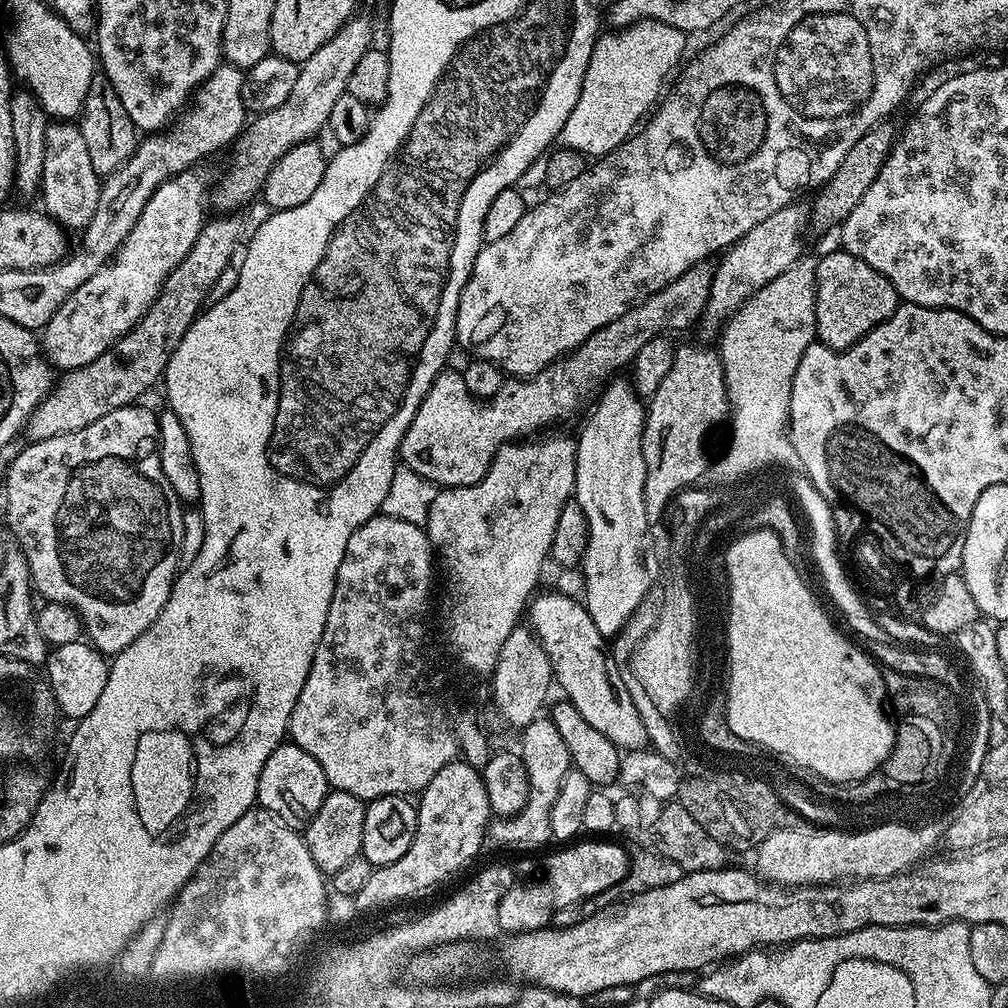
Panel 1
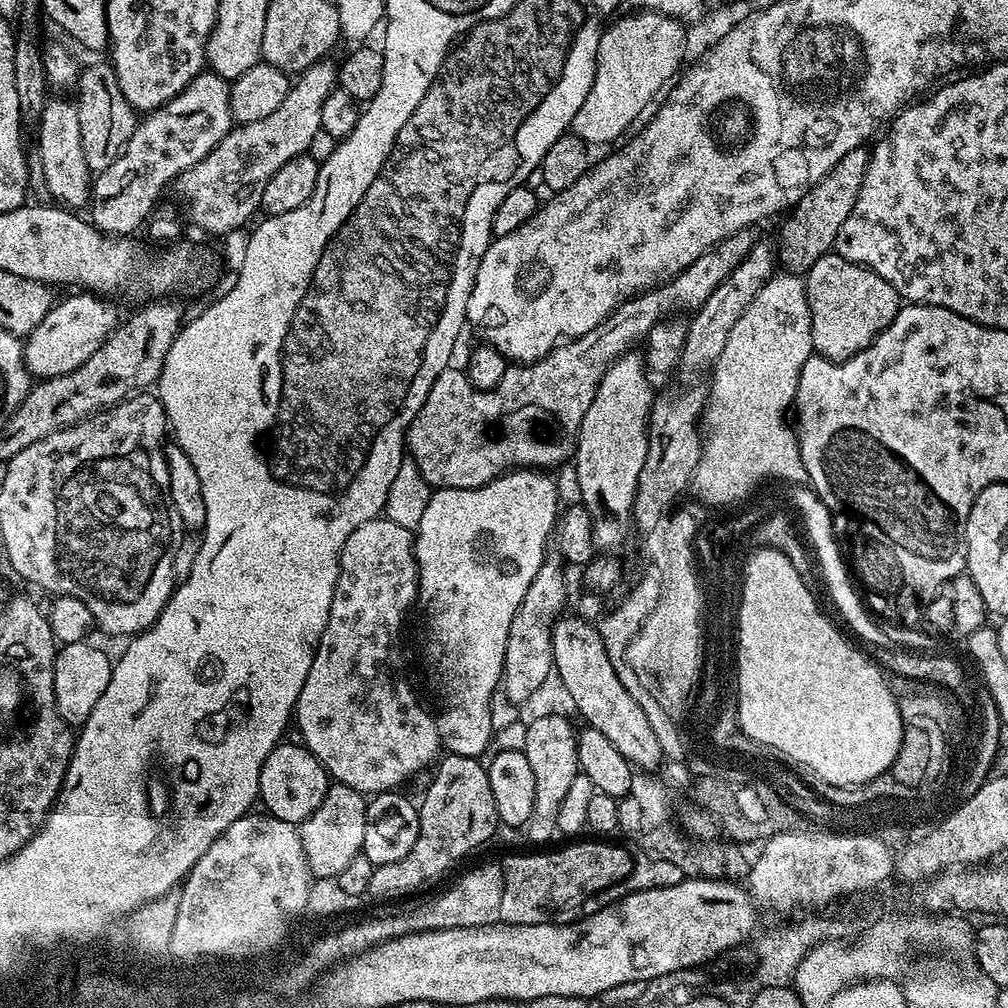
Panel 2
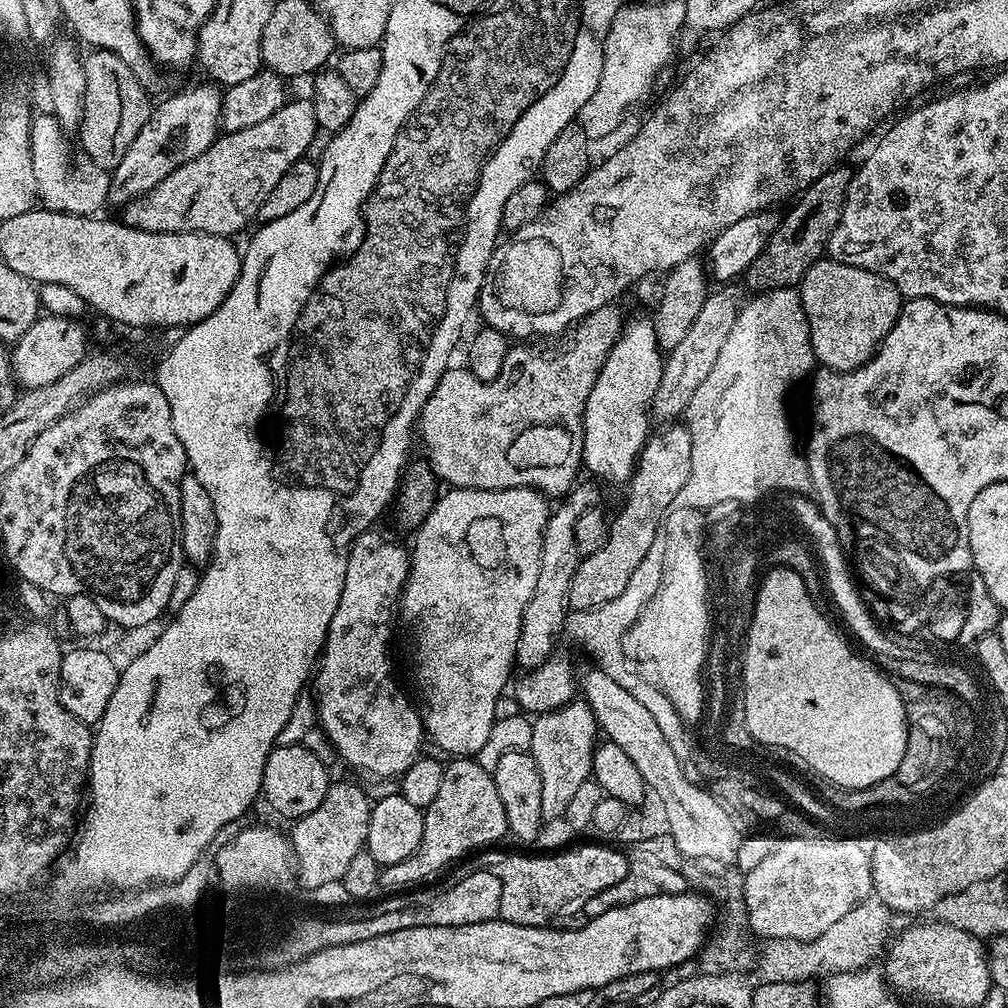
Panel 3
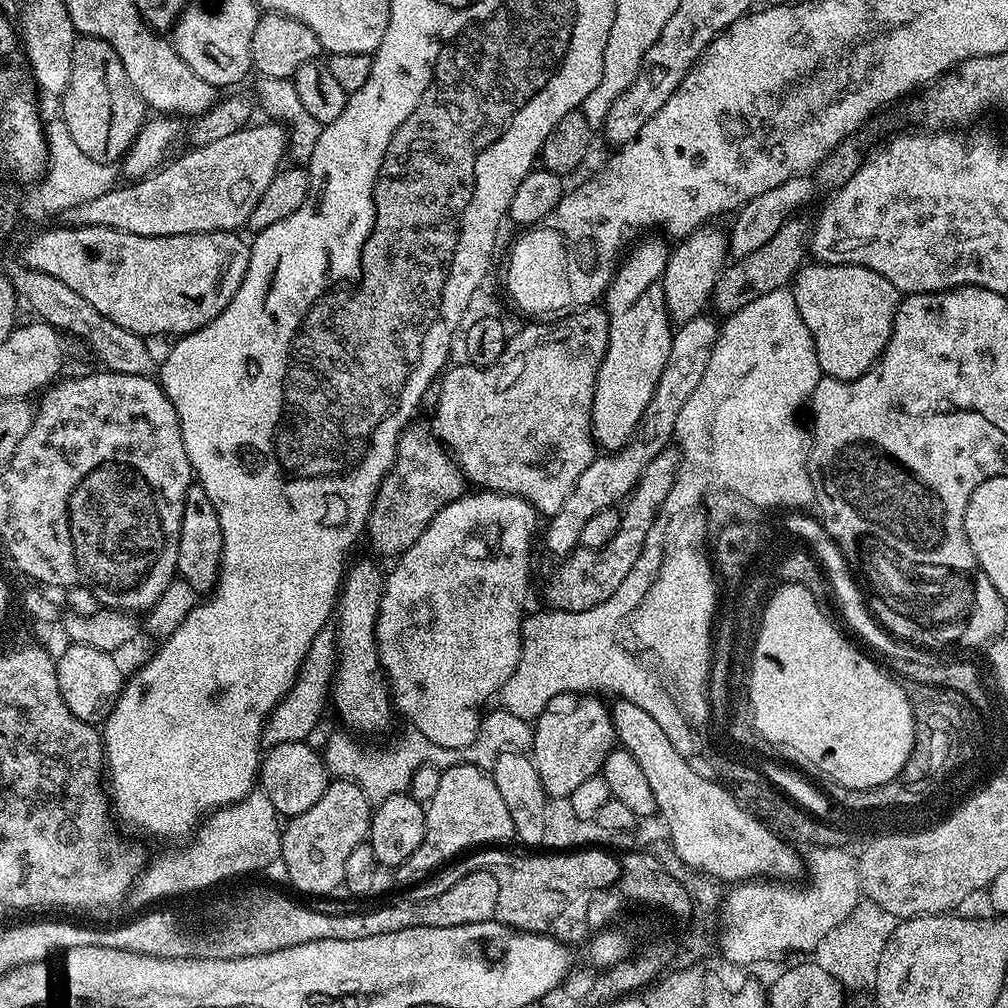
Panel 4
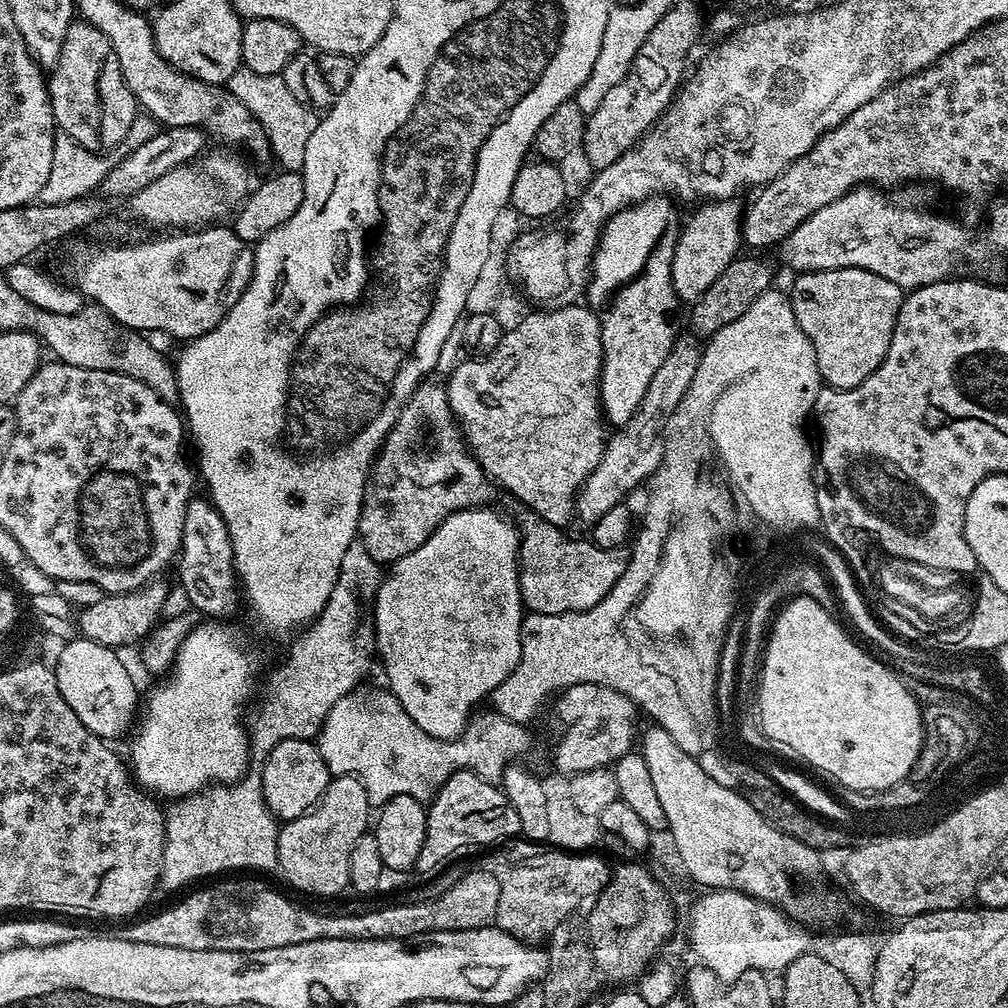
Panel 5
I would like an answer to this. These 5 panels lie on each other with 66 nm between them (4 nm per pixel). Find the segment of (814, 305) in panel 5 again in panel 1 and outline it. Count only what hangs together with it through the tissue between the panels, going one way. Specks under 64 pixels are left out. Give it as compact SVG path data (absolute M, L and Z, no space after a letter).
M837 250L816 260L816 340L827 348L854 346L870 330L890 319L900 303L892 283L862 258Z

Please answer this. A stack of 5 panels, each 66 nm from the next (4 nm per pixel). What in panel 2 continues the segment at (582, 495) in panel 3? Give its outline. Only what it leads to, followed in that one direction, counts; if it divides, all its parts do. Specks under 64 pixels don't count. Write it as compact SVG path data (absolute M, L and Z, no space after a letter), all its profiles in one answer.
M549 551L542 566L538 566L538 574L534 574L534 582L530 582L530 590L526 590L526 598L522 598L522 606L518 606L518 614L514 614L514 622L510 622L502 692L516 704L530 699L547 682L548 675L553 675L552 628L565 611L564 603L568 600L564 568L566 564L559 551Z

